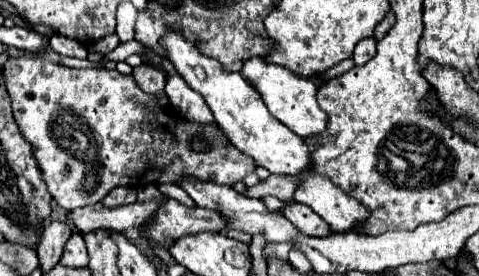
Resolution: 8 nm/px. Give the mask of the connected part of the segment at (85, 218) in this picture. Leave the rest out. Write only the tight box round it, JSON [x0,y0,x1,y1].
[69,203,155,233]

